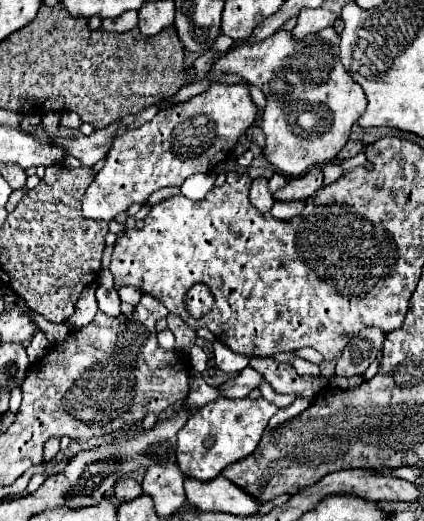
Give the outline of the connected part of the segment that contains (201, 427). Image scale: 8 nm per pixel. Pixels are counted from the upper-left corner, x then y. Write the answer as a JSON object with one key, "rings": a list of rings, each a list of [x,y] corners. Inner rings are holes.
{"rings":[[[217,398],[205,404],[189,418],[189,422],[181,430],[181,444],[179,444],[181,472],[197,480],[213,480],[217,474],[221,474],[225,466],[253,454],[267,422],[275,412],[277,412],[277,406],[273,406],[271,402],[265,402],[265,398],[257,398],[257,400]],[[209,436],[215,440],[215,444],[211,448],[205,448],[203,442]]]}

